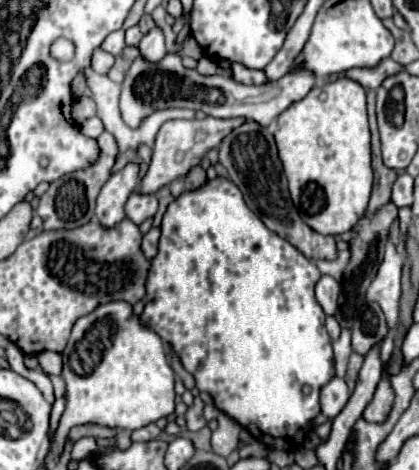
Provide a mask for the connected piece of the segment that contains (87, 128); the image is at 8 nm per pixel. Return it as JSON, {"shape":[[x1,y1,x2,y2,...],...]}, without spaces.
{"shape":[[90,117,90,119,86,119,86,121,80,125,80,131,82,131,82,135,96,139,96,137,104,131,104,125,102,125,102,121,100,121,98,117]]}

